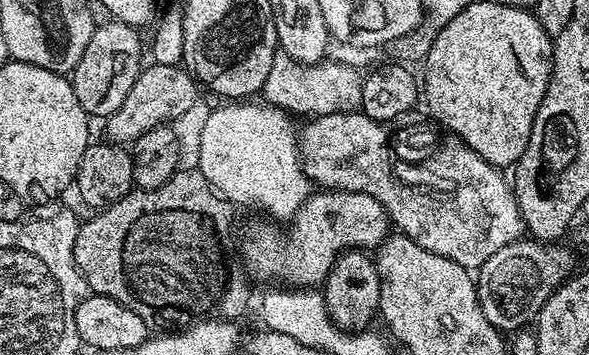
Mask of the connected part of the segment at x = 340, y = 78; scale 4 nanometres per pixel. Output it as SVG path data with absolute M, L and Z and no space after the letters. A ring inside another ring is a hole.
M276 52L273 67L269 67L269 79L265 79L261 97L268 105L288 114L304 113L310 119L334 113L353 113L360 108L361 87L364 74L355 65L346 65L332 59L322 59L306 65L295 61L289 54Z

